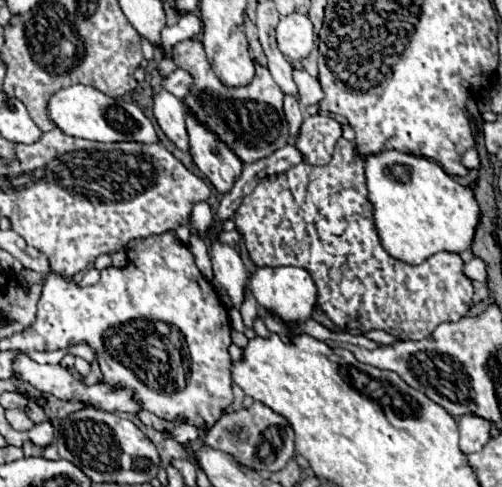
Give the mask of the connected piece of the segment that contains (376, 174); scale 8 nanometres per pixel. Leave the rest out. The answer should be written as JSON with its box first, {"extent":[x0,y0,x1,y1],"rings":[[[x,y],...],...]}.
{"extent":[365,149,479,265],"rings":[[[389,149],[365,157],[365,177],[369,201],[373,205],[373,221],[377,225],[381,245],[391,257],[397,257],[399,261],[411,265],[419,265],[433,253],[439,251],[461,253],[471,247],[475,227],[479,223],[479,205],[473,197],[473,191],[471,189],[467,191],[463,185],[453,181],[435,161]]]}

